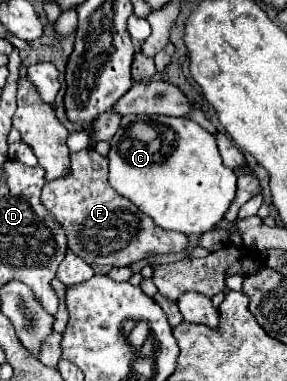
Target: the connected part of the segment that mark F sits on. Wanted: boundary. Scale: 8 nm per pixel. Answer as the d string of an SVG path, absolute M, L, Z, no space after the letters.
M92 147L70 153L70 171L42 187L42 205L60 221L68 237L68 249L90 265L128 267L148 255L180 253L188 247L188 237L158 229L134 203L120 197L108 185L108 159Z

